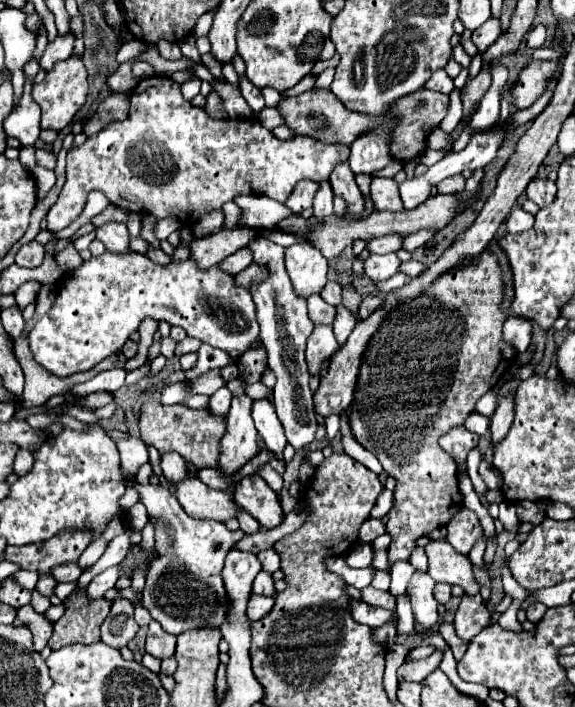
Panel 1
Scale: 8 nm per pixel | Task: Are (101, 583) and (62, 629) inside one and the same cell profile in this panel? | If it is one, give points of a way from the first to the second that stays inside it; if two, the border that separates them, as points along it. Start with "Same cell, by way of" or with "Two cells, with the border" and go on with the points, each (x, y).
Two cells, with the border (86, 588), (88, 597), (91, 600), (104, 598)

